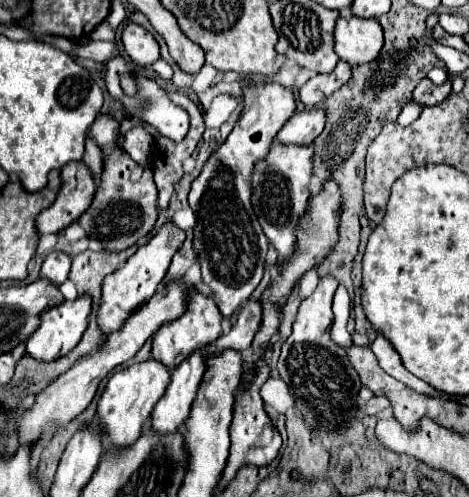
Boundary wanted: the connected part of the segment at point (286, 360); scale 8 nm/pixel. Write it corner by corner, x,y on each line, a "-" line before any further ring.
324,275
314,293
300,303
292,335
282,345
276,369
296,399
296,409
310,427
344,433
348,429
348,419
356,417
358,391
362,385
344,349
330,339
330,325
334,321
332,297
336,287
338,281
332,275

